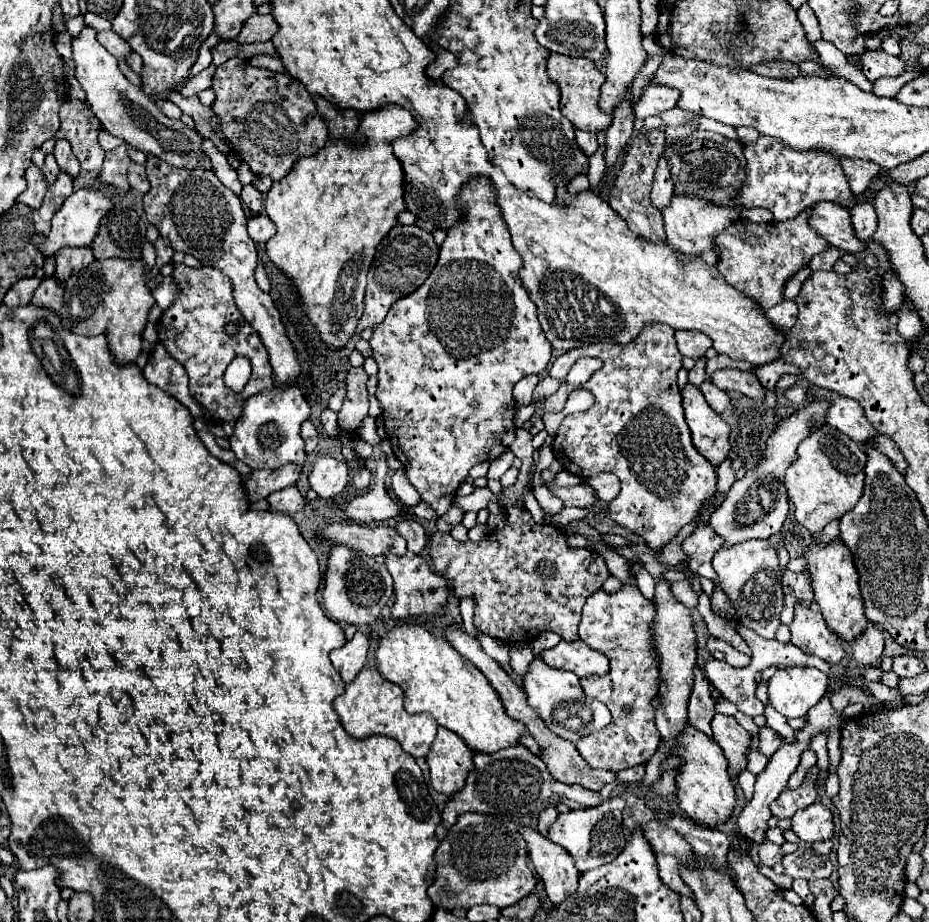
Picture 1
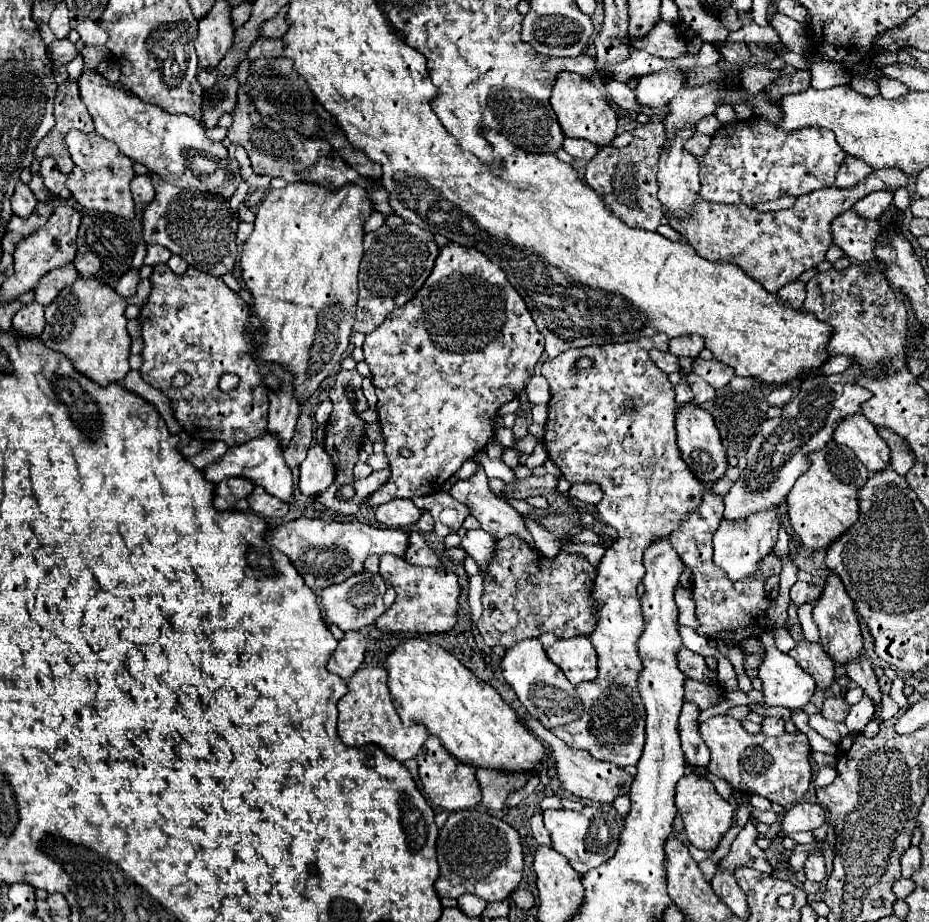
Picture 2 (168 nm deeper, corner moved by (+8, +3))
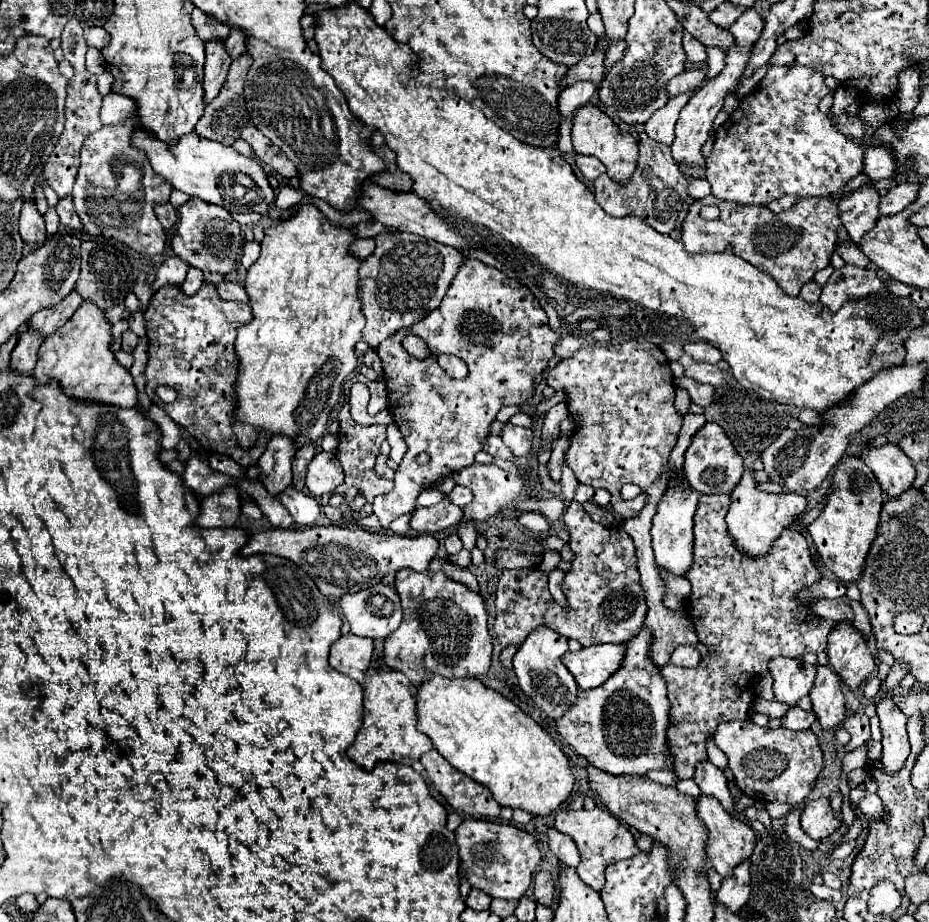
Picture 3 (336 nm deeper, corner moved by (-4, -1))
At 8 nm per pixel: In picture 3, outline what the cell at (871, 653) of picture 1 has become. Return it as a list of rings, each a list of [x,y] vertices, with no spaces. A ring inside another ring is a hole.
[[[882,698],[876,704],[876,712],[882,728],[882,770],[888,774],[896,774],[910,754],[906,734],[908,718],[896,708],[896,704],[890,698]]]

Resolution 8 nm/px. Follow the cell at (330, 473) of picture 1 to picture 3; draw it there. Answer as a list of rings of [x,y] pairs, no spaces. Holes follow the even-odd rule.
[[[318,452],[306,472],[306,488],[312,496],[322,498],[344,482],[342,466],[332,452]]]

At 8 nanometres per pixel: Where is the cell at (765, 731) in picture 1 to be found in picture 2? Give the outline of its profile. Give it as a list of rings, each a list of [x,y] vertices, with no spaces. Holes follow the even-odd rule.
[[[764,718],[760,732],[766,736],[780,736],[784,732],[784,722],[780,718]]]

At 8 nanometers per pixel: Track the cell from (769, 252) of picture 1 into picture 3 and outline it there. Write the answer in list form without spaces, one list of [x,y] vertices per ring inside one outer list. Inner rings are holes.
[[[706,196],[702,200],[696,200],[688,216],[682,222],[682,242],[688,252],[700,254],[700,252],[732,252],[734,256],[750,262],[756,268],[762,268],[766,274],[770,274],[780,288],[788,296],[798,296],[800,288],[814,278],[814,274],[830,264],[830,256],[836,250],[836,230],[842,226],[838,218],[838,204],[830,198],[798,198],[798,202],[780,214],[770,212],[766,206],[738,206],[736,202],[720,202],[716,196]],[[702,206],[718,206],[720,214],[716,220],[704,220],[700,216]]]

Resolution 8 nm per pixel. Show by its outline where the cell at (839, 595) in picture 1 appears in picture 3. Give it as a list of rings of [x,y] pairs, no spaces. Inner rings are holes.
[[[850,622],[836,624],[836,630],[828,636],[828,660],[832,670],[850,688],[858,686],[870,676],[876,662],[872,664],[872,652],[864,642],[862,634],[850,626]]]

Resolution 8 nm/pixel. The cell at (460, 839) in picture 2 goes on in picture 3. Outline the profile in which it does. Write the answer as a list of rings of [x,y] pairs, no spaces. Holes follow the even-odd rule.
[[[466,818],[456,830],[456,844],[460,846],[460,860],[468,868],[468,880],[474,888],[484,890],[492,898],[504,900],[518,900],[530,888],[534,868],[540,862],[540,850],[534,836],[528,832],[510,824]],[[470,866],[478,866],[482,870],[470,870]]]

